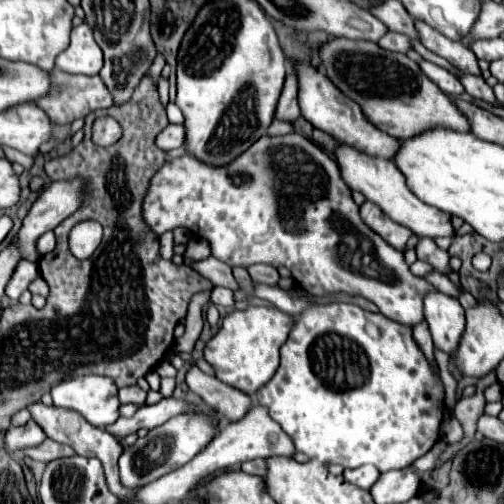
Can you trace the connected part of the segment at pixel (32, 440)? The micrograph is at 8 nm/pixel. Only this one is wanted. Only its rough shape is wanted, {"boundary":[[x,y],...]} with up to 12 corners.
{"boundary":[[35,420],[7,430],[7,452],[39,446],[47,434]]}

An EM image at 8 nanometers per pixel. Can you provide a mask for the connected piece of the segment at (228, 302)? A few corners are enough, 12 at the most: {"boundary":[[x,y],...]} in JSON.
{"boundary":[[213,288],[211,302],[231,308],[233,292],[227,288]]}

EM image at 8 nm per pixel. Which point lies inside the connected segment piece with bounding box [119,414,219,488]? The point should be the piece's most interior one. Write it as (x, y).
(165, 448)

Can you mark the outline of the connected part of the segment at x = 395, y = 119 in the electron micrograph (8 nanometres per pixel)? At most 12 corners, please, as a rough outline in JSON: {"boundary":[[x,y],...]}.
{"boundary":[[333,38],[325,76],[395,138],[469,132],[405,54]]}

